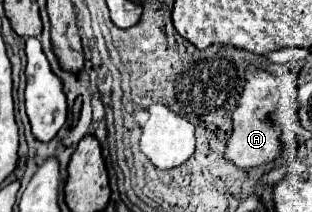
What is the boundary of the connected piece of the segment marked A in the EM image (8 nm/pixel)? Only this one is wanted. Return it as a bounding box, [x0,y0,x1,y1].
[225,66,281,166]

